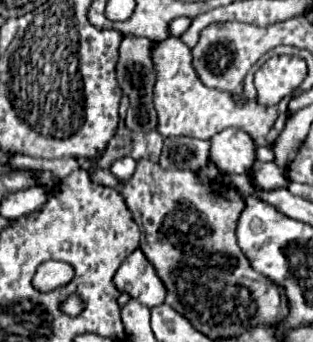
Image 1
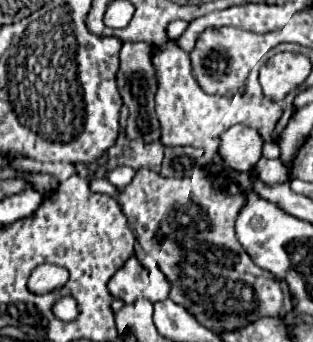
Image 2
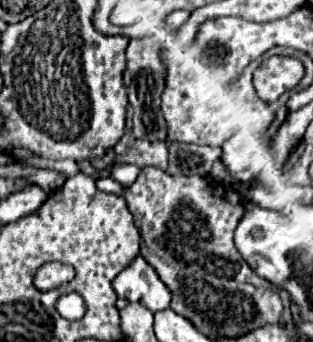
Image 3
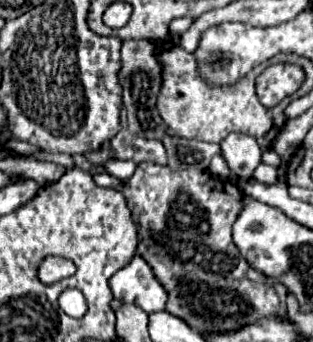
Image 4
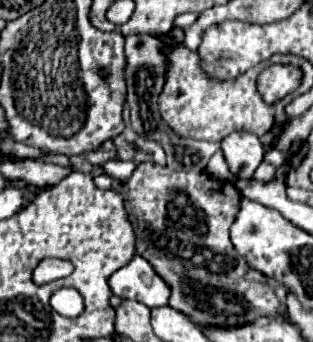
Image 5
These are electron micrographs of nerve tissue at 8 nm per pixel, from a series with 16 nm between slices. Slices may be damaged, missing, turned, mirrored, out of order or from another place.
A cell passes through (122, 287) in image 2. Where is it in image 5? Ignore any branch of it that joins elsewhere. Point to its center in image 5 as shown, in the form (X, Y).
(136, 281)

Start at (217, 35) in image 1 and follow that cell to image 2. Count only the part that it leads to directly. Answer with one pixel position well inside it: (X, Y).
(223, 58)

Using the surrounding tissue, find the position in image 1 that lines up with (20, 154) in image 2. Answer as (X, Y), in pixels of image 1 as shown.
(20, 151)

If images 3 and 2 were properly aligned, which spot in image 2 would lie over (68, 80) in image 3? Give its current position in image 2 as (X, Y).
(62, 82)

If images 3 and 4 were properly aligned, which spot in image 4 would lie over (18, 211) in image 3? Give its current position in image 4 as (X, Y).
(13, 203)

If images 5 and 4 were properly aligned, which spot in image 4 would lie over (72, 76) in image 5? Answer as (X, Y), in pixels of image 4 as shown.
(71, 77)

